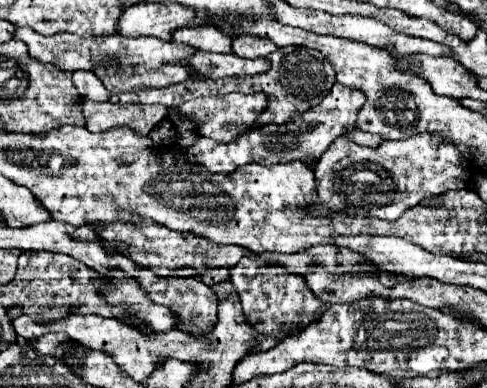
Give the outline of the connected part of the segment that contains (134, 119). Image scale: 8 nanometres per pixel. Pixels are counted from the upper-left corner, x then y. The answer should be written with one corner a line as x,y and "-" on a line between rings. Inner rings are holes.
83,102
83,116
87,120
85,128
89,132
107,132
111,128
127,126
139,136
149,136
149,132
167,118
167,106
115,106
107,102

